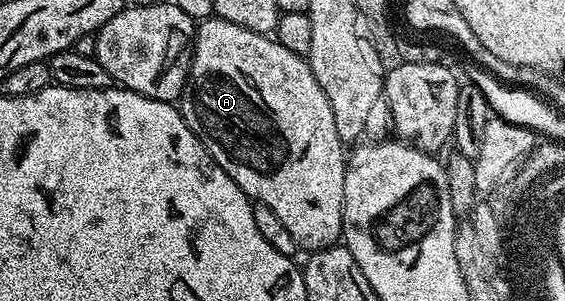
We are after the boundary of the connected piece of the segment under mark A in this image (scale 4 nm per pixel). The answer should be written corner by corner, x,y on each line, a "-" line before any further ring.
207,17
197,26
194,35
194,52
190,54
190,70
186,76
186,85
182,88
180,112
188,127
198,136
200,143
212,155
212,159
226,172
244,191
251,202
269,207
277,215
280,223
288,230
288,235
296,239
296,243
306,251
327,249
329,245
339,244
342,235
342,204
344,203
344,175
348,164
348,153
344,148
342,137
336,131
336,119
332,119
332,107
328,103
328,95
320,91
320,83
316,83
316,75
312,75
310,62
301,53
288,51
273,36
248,31
248,27
240,27
236,23
228,23
223,17

